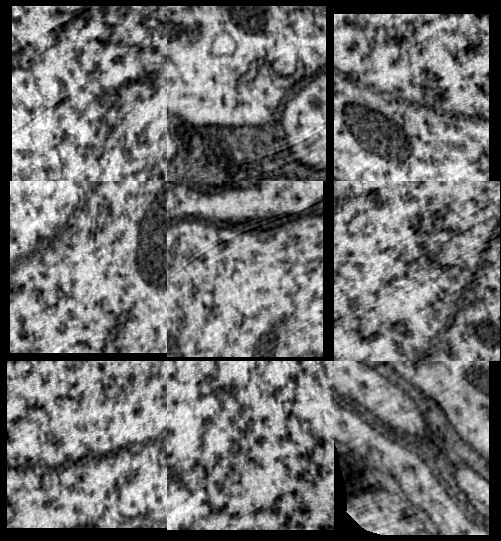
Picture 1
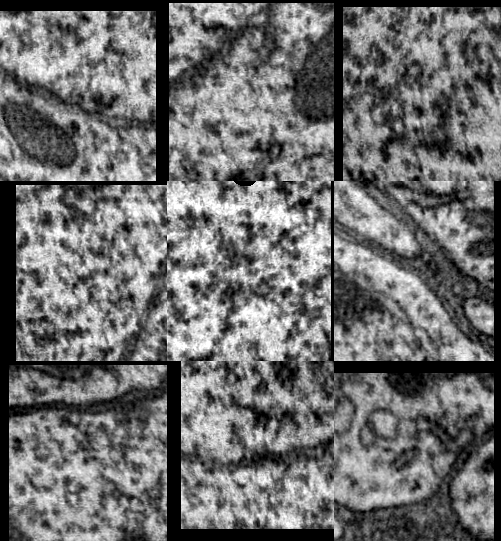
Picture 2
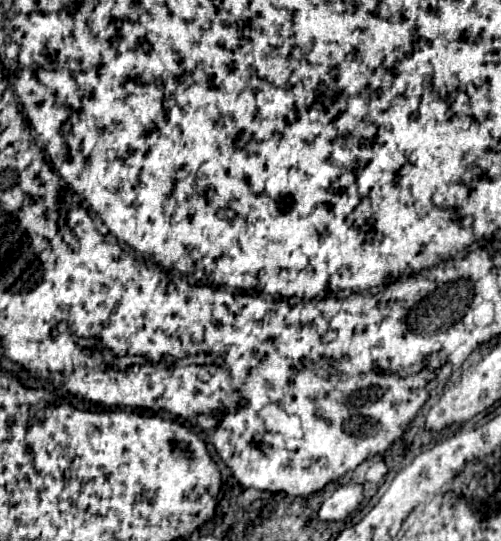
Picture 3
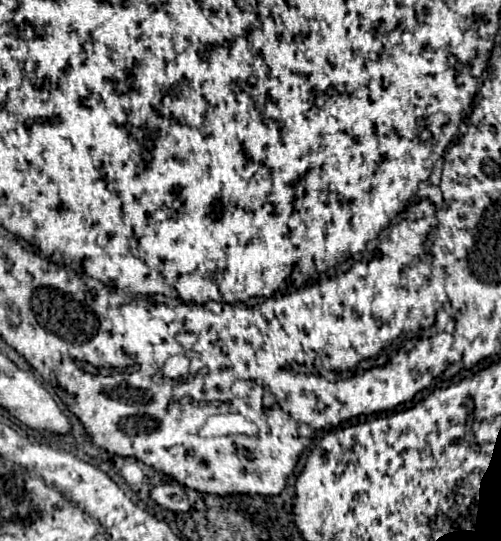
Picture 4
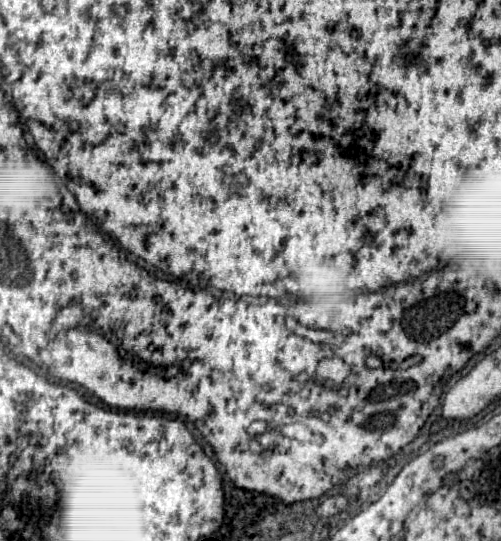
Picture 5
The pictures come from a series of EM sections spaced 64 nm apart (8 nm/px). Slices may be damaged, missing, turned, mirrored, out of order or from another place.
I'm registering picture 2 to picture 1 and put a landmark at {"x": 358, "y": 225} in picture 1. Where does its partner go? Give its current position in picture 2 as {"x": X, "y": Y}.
{"x": 35, "y": 234}

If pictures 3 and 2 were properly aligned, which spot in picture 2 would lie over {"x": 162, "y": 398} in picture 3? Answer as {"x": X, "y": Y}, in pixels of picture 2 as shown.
{"x": 14, "y": 396}

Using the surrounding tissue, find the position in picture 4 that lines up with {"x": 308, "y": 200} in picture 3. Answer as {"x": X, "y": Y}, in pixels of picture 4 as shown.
{"x": 193, "y": 205}

